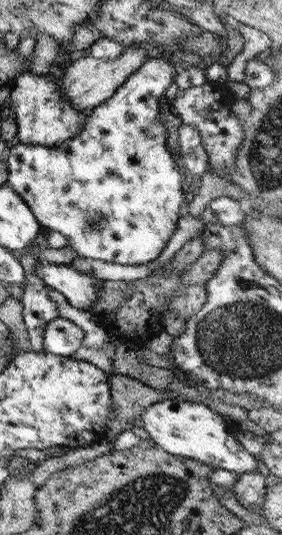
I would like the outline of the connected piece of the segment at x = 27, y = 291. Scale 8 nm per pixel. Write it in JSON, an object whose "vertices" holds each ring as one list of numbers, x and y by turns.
{"vertices":[[23,253,17,259,24,272,24,281,17,286,16,295,22,304,22,321,27,329,31,352,45,352,42,347,43,327,59,312,47,296,48,287,36,275,39,259,33,253]]}

